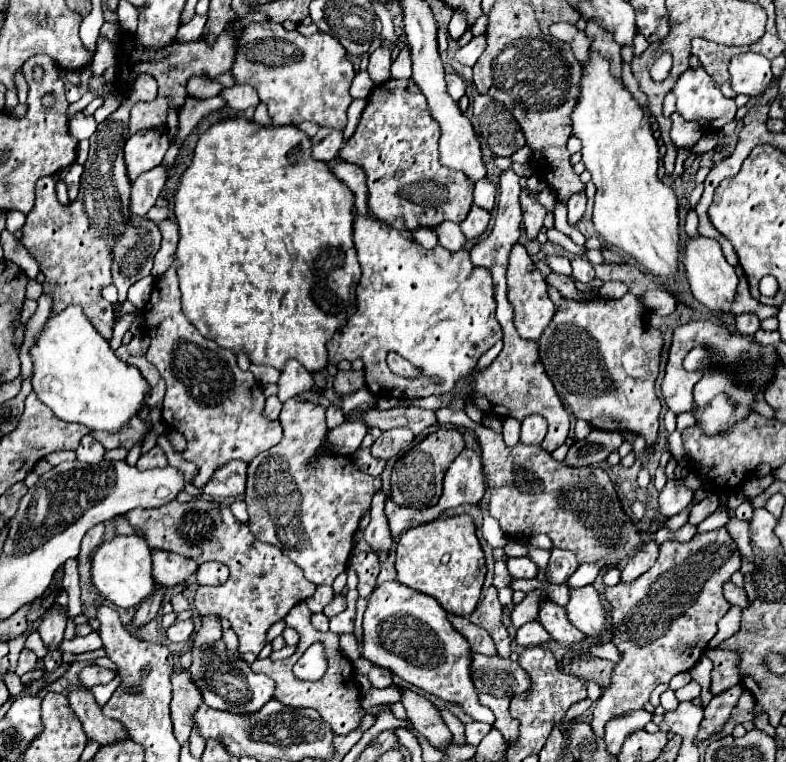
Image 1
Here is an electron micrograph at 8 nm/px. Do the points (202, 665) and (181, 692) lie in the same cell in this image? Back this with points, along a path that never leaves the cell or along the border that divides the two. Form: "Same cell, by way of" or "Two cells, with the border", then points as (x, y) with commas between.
Two cells, with the border (189, 669), (192, 679), (194, 680), (194, 683), (200, 688), (200, 691), (202, 691), (204, 705)

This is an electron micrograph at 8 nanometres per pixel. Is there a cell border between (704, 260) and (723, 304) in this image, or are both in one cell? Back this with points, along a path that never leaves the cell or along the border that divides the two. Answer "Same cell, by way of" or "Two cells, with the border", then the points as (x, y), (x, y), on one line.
Same cell, by way of (717, 282)

